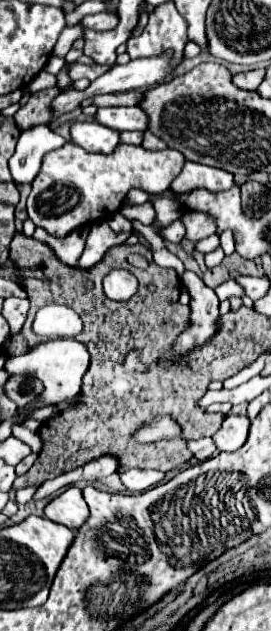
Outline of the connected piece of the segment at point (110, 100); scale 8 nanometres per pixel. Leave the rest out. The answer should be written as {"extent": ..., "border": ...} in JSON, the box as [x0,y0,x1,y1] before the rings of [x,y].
{"extent":[80,92,140,108],"border":[[[120,92],[120,94],[100,94],[87,99],[80,104],[81,108],[96,104],[96,106],[134,106],[140,102],[140,92]]]}

